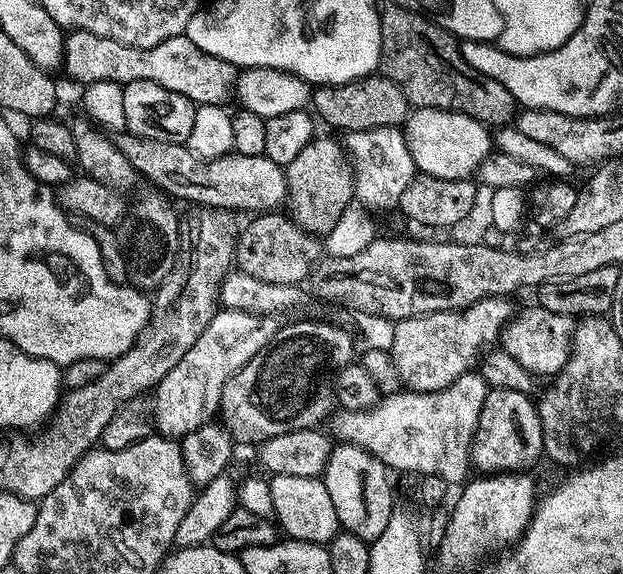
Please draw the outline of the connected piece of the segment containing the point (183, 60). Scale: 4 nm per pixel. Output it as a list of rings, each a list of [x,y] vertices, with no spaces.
[[[74,30],[65,37],[60,64],[82,86],[92,82],[116,82],[123,85],[147,80],[168,90],[176,90],[176,94],[184,94],[184,98],[188,98],[196,106],[225,105],[229,96],[231,99],[236,78],[233,64],[224,62],[224,58],[204,54],[204,50],[200,50],[200,46],[196,46],[196,42],[192,42],[184,34],[168,38],[151,48],[137,48],[124,46],[124,42],[112,42],[112,38],[100,38],[100,34]]]

